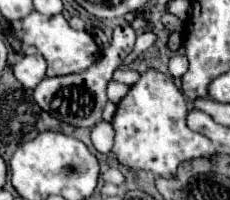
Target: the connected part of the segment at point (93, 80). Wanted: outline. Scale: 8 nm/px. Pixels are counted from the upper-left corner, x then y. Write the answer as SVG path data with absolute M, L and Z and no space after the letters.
M128 23L118 25L114 29L112 41L112 47L100 55L100 61L96 61L96 65L90 65L80 73L70 73L64 77L44 77L34 89L34 101L52 117L76 127L94 127L98 121L102 121L102 109L108 101L106 85L110 83L114 69L132 53L136 32Z

